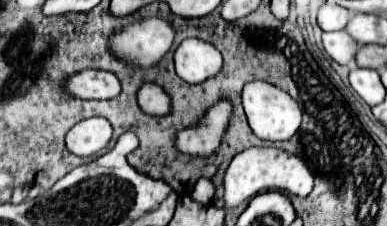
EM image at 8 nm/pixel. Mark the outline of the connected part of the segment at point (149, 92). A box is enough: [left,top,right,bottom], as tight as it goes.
[138,84,170,116]

